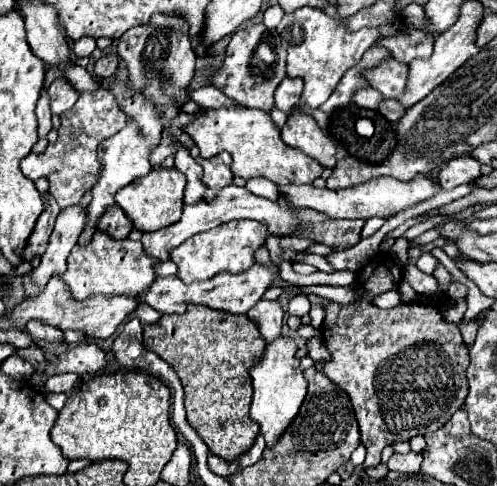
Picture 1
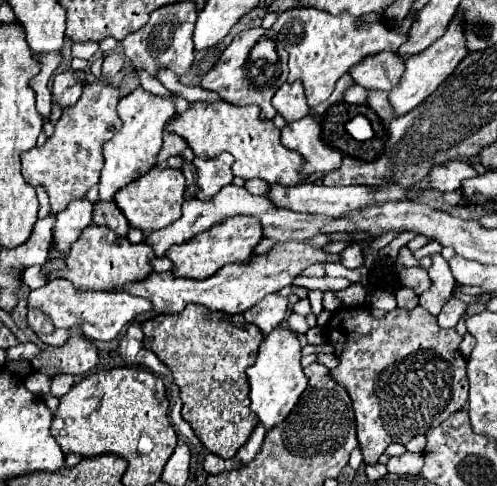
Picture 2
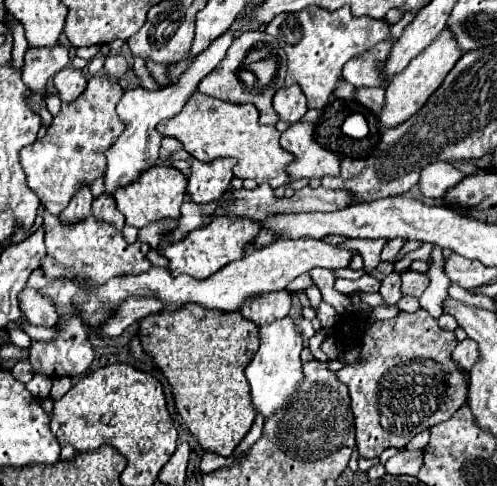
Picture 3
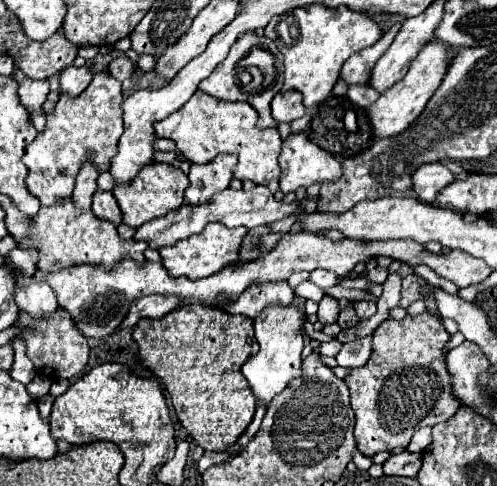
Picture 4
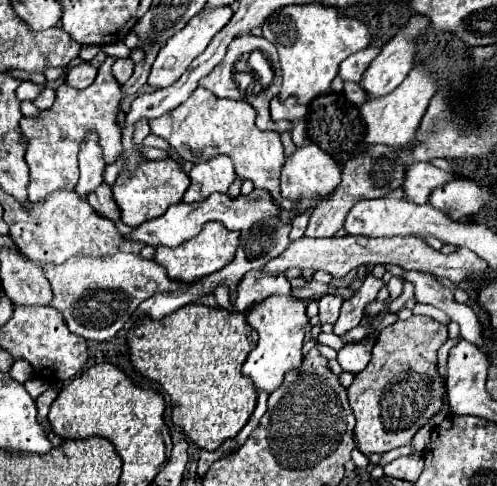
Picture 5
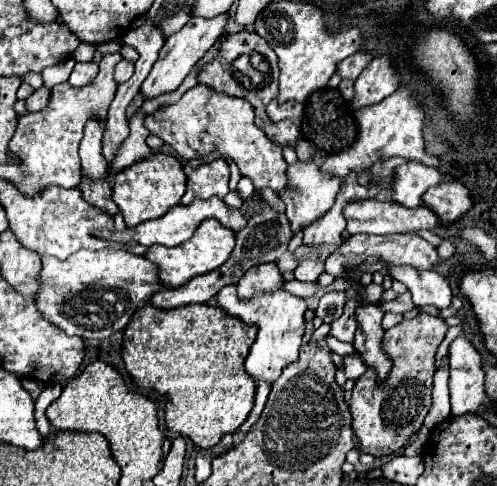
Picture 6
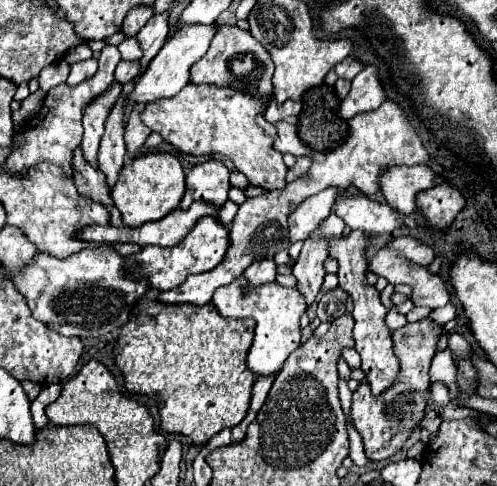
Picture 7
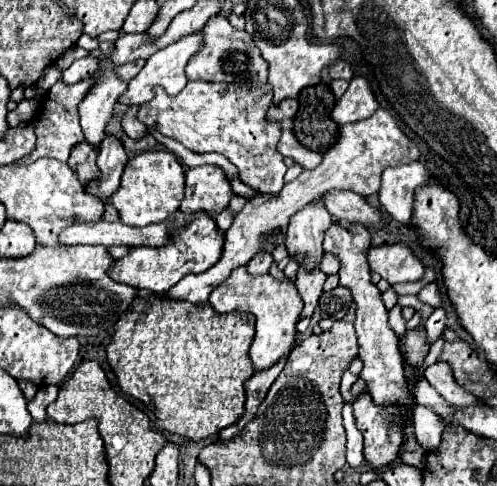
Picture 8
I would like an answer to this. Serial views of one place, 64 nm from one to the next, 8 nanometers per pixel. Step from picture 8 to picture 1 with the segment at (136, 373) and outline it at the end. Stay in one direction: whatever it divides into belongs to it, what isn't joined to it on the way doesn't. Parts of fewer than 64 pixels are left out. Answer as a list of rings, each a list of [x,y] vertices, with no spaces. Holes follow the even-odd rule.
[[[190,304],[184,314],[164,314],[158,322],[144,326],[144,344],[156,352],[178,374],[186,394],[188,424],[206,442],[212,454],[232,462],[248,452],[260,434],[248,420],[252,400],[250,368],[256,366],[266,350],[264,338],[248,316],[212,310]]]

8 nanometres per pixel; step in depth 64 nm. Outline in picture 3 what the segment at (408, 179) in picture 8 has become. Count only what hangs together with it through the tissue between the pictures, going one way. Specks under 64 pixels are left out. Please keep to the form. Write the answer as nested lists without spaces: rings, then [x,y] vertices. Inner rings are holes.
[[[436,162],[428,164],[420,176],[420,190],[424,196],[440,198],[444,192],[452,190],[466,174],[454,168],[450,162]]]

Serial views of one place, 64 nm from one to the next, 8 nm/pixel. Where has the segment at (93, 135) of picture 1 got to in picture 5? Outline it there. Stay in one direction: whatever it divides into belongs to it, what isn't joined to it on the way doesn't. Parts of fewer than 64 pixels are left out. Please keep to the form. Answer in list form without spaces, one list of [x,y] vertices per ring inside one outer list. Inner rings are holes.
[[[108,56],[104,64],[98,68],[96,80],[80,90],[74,92],[66,84],[56,90],[56,102],[50,110],[40,112],[38,120],[24,118],[20,128],[24,136],[28,136],[26,146],[26,164],[30,168],[30,184],[28,184],[28,198],[30,202],[44,202],[56,190],[74,190],[78,180],[78,152],[80,144],[86,140],[86,134],[98,134],[98,146],[102,148],[104,162],[110,166],[116,156],[120,154],[120,132],[122,126],[118,124],[120,114],[120,84],[112,76],[110,66],[114,64],[114,56]]]

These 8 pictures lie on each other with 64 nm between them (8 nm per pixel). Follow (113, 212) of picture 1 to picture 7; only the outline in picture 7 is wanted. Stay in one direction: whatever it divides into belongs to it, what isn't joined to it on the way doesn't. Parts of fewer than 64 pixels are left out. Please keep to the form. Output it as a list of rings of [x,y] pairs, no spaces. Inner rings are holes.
[[[76,148],[76,156],[74,156],[74,164],[76,168],[76,188],[80,192],[80,196],[90,198],[102,206],[106,206],[108,210],[114,208],[114,200],[110,198],[110,188],[106,184],[106,176],[100,170],[88,168],[88,164],[84,164],[84,158],[80,156],[80,148]]]

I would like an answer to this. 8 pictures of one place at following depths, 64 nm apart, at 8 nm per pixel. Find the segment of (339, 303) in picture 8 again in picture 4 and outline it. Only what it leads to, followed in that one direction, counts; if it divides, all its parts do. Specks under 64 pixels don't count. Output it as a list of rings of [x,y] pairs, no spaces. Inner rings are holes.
[[[324,296],[318,304],[318,320],[322,324],[334,324],[338,320],[338,300],[334,300],[332,296]]]

